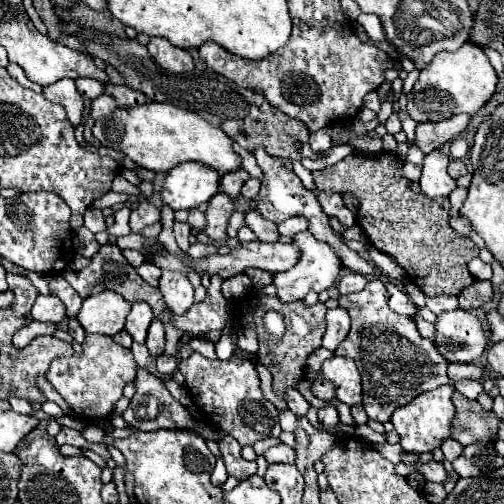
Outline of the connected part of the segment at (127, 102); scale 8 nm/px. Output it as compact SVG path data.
M105 84L105 94L109 94L111 98L115 98L119 108L131 108L137 104L145 104L147 96L143 92L137 92L129 86L115 86L115 84Z

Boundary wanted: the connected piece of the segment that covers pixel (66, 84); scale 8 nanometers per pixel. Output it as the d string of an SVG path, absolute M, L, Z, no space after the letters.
M65 78L65 80L59 80L55 84L49 84L49 86L43 88L43 94L45 94L47 100L65 106L67 116L69 116L69 120L73 120L75 126L81 122L81 116L83 116L83 100L81 100L81 94L77 92L73 80Z

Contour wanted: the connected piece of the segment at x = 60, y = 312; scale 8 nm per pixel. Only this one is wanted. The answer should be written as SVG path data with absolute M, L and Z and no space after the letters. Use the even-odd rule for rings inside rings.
M39 294L33 304L33 318L41 322L61 322L65 318L65 304L57 296Z

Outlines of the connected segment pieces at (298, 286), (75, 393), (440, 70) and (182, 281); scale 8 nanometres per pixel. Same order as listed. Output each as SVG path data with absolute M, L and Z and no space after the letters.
M313 238L303 244L303 254L291 270L277 272L273 276L273 284L277 286L277 296L283 302L293 302L305 298L311 290L321 292L331 288L339 272L341 262L333 248Z
M87 334L81 348L83 348L81 354L75 352L73 356L55 358L45 376L53 384L53 388L65 398L75 418L79 418L87 426L97 426L99 422L105 422L113 414L115 402L123 394L123 386L127 382L135 382L137 364L133 360L131 350L121 348L109 336Z
M465 42L455 52L439 52L427 68L421 70L413 92L407 96L407 112L415 122L439 122L455 114L475 114L493 94L497 86L497 74L489 64L485 52L473 42Z
M163 270L163 276L159 280L159 290L167 302L167 306L181 314L187 312L187 308L191 308L193 304L193 286L187 280L187 276L183 276L183 272L173 272L173 270Z

